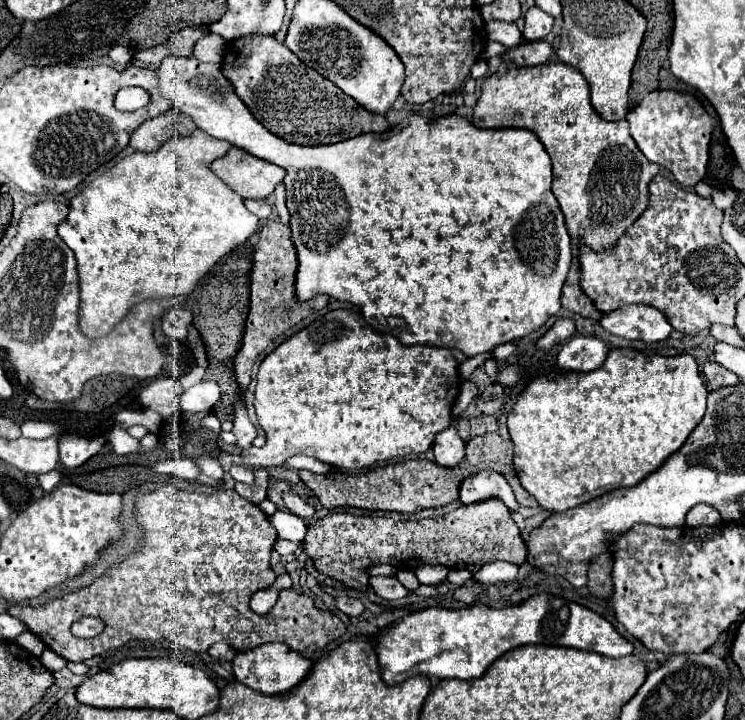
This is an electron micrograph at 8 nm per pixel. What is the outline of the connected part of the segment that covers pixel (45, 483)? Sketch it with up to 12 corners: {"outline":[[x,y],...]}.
{"outline":[[58,470],[38,476],[44,492],[52,492],[60,484]]}

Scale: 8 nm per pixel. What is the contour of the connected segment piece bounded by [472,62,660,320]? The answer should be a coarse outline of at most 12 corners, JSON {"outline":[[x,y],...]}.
{"outline":[[568,64],[482,84],[476,128],[548,150],[572,238],[562,306],[598,320],[578,246],[604,252],[660,172]]}

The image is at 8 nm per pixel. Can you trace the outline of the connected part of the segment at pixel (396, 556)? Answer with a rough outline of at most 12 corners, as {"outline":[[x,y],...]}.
{"outline":[[496,498],[440,518],[328,514],[308,526],[314,568],[368,588],[368,568],[466,568],[526,544]]}

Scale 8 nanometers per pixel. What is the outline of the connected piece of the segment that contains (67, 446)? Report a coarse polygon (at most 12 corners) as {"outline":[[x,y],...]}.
{"outline":[[66,434],[60,462],[78,468],[102,448],[104,438]]}

